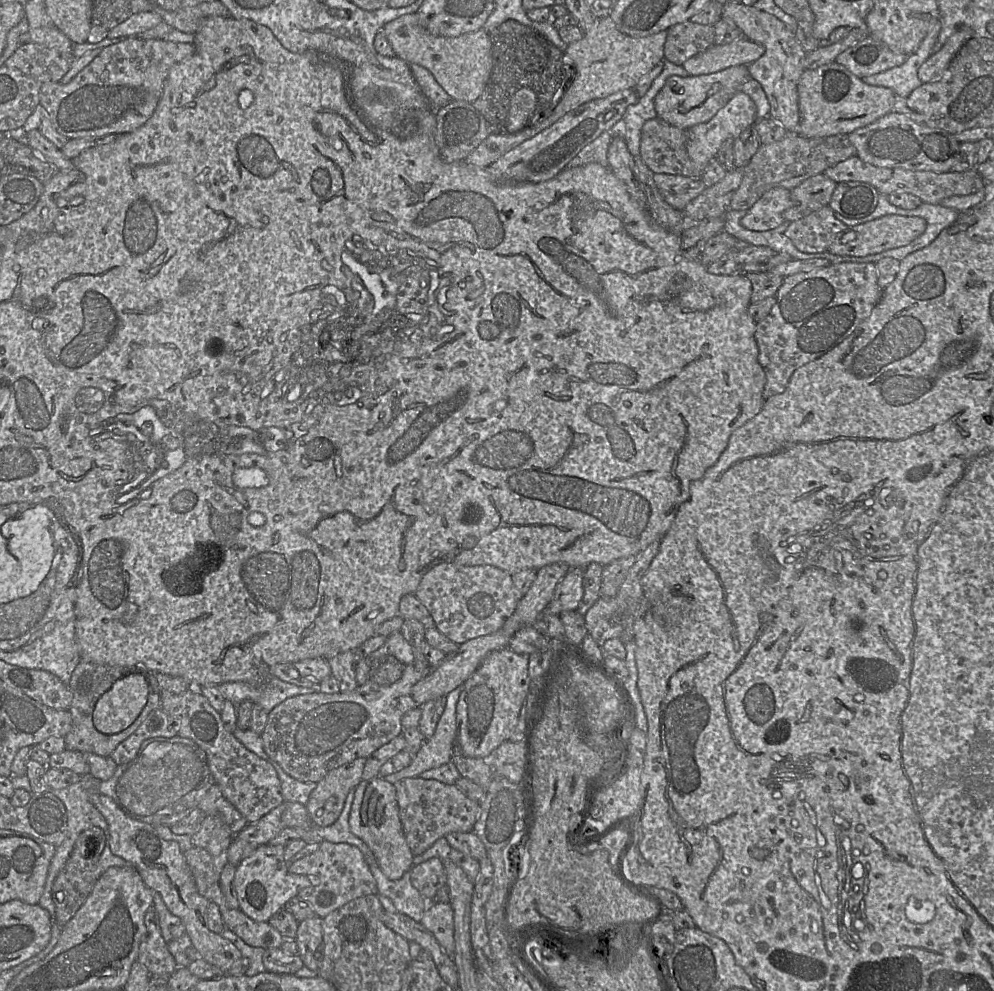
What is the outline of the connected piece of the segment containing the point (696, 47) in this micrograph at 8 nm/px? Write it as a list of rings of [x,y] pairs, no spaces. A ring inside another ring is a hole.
[[[687,20],[667,29],[664,59],[675,65],[682,65],[712,45],[714,45],[714,27]]]

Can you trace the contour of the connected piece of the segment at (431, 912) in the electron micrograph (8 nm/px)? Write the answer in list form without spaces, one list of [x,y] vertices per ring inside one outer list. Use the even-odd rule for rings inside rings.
[[[450,903],[428,905],[420,923],[436,938],[445,953],[452,957],[455,953],[454,912]]]

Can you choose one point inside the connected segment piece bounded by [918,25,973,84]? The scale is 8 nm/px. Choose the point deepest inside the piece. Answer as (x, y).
(933, 68)

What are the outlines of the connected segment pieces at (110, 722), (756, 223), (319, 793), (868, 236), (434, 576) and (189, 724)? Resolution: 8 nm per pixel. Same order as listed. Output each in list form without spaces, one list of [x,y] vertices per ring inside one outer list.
[[[132,672],[117,680],[97,701],[93,711],[95,728],[103,734],[117,734],[128,728],[140,715],[148,699],[146,672]]]
[[[775,187],[766,191],[747,210],[741,219],[741,225],[752,231],[768,231],[781,225],[785,220],[783,212],[791,207],[792,201],[790,190]]]
[[[357,758],[330,771],[317,783],[305,805],[316,826],[330,826],[339,818],[348,793],[362,781],[366,760],[367,758]]]
[[[885,215],[866,223],[847,227],[837,234],[827,252],[839,256],[867,256],[881,253],[911,243],[924,233],[926,226],[926,220],[921,217]]]
[[[451,562],[429,569],[415,595],[430,612],[436,628],[458,645],[498,631],[521,599],[508,572],[492,565],[464,566]]]
[[[189,688],[182,694],[160,692],[161,708],[179,722],[177,736],[195,742],[206,754],[209,770],[222,795],[247,820],[255,823],[283,804],[281,783],[272,764],[249,751],[233,733],[225,729],[216,711],[199,689]]]

